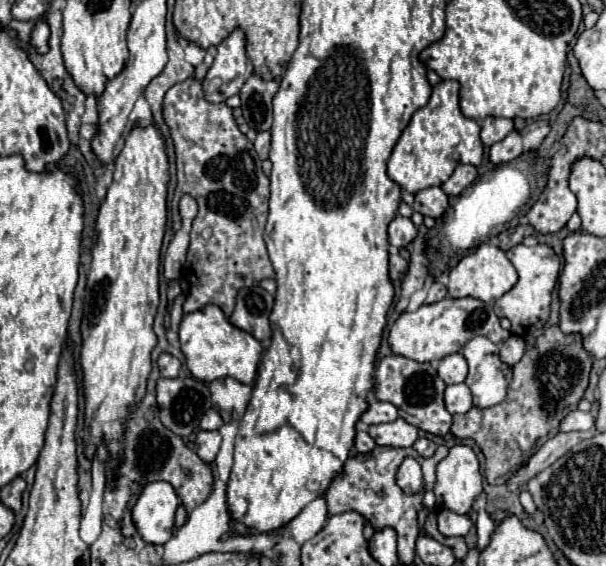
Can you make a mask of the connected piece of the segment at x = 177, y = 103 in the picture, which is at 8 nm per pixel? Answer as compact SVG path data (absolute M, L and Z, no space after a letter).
M195 76L169 88L163 102L163 118L171 128L177 154L173 222L181 222L177 202L183 194L193 196L199 206L199 212L193 218L191 244L183 270L183 276L189 282L189 296L183 304L183 312L195 312L205 304L215 304L225 316L231 316L235 296L241 288L251 288L265 278L275 278L263 242L269 178L261 168L261 158L253 144L239 130L233 110L225 102L207 102L201 80Z

